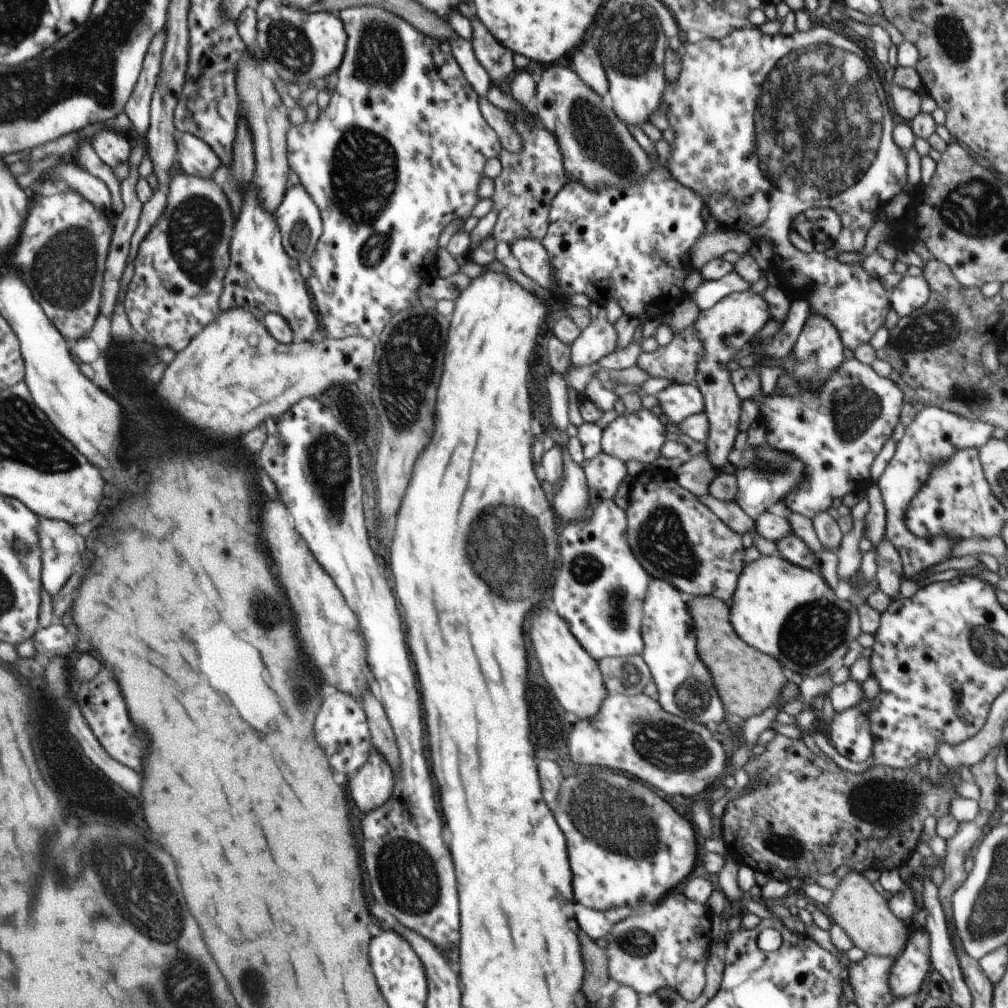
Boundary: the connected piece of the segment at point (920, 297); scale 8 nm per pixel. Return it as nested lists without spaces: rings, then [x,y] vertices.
[[[906,274],[889,292],[891,310],[894,310],[898,317],[907,318],[926,305],[929,295],[930,288],[923,276]]]

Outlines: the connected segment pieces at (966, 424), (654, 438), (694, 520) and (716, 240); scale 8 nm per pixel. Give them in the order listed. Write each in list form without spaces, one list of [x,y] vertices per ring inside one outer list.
[[[933,405],[921,409],[913,417],[912,424],[906,428],[902,440],[897,444],[894,457],[876,482],[885,505],[885,536],[899,553],[905,579],[915,580],[913,576],[919,572],[943,562],[946,558],[952,558],[951,548],[960,541],[948,536],[924,539],[911,534],[904,523],[909,501],[925,484],[934,465],[947,460],[959,449],[967,447],[980,449],[992,438],[994,429],[994,426],[987,424],[986,421],[969,420]]]
[[[642,408],[635,414],[624,413],[612,420],[602,432],[601,448],[603,453],[614,456],[626,464],[632,461],[650,464],[661,456],[668,438],[667,425],[664,426],[651,410]]]
[[[649,470],[631,482],[628,496],[627,540],[642,569],[652,578],[672,584],[686,598],[698,595],[714,596],[729,604],[735,594],[739,575],[744,569],[745,549],[742,536],[733,532],[710,509],[688,490],[681,488],[674,476]]]
[[[720,228],[698,238],[689,250],[689,259],[694,270],[699,272],[708,262],[721,258],[726,252],[736,252],[740,256],[748,254],[753,244],[746,234]]]

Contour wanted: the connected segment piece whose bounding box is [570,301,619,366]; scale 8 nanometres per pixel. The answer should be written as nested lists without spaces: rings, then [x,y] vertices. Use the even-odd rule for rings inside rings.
[[[592,301],[587,310],[591,313],[590,325],[581,330],[580,337],[570,346],[570,360],[574,366],[598,363],[618,347],[619,335],[616,328],[608,322],[605,308]]]

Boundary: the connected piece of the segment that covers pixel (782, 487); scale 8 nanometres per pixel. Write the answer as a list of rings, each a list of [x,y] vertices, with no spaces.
[[[767,442],[761,446],[747,446],[742,452],[734,452],[736,460],[732,462],[737,472],[734,477],[737,480],[737,500],[735,501],[748,516],[756,519],[760,514],[778,503],[795,490],[805,480],[804,464],[797,460],[791,453],[781,452]]]

